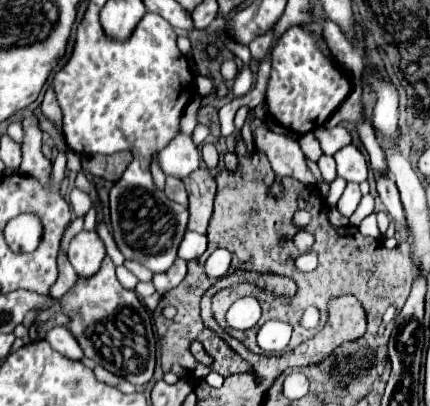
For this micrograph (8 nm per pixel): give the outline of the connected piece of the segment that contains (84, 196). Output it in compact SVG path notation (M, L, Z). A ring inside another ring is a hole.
M74 188L74 190L70 192L70 204L72 204L76 216L84 216L84 214L90 210L92 200L90 200L90 194L88 194L88 192L84 192L84 190L80 190L80 188Z

